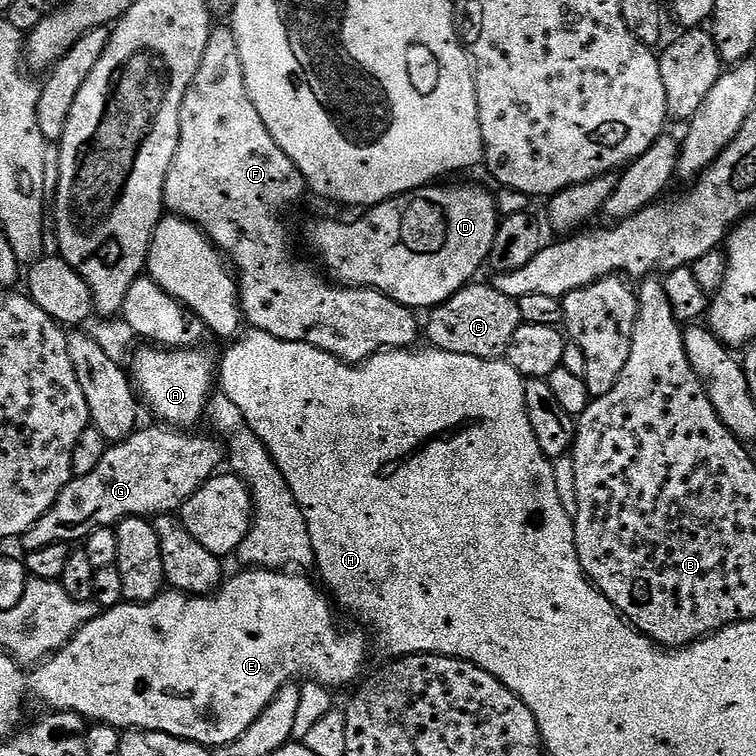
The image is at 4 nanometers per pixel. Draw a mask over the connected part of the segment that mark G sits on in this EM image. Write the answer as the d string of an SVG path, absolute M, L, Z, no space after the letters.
M141 427L130 438L113 443L102 462L98 462L98 470L73 478L62 494L58 494L54 506L24 533L23 551L30 553L42 550L42 546L83 541L95 528L111 528L127 516L155 518L175 513L206 481L217 475L216 467L225 463L226 449L219 439L199 436L196 430L156 427L160 428Z

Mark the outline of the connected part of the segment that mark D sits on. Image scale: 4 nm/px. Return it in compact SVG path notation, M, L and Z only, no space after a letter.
M429 186L426 188L415 188L412 192L403 192L401 196L396 196L393 200L387 200L376 205L375 208L367 209L357 220L352 220L349 224L343 224L340 220L320 220L312 228L312 248L316 251L318 259L324 263L323 271L335 283L353 288L373 288L379 292L385 292L394 302L413 310L431 310L438 307L442 302L446 302L458 290L462 290L466 285L473 283L477 279L476 271L480 267L488 264L490 246L494 246L494 234L496 227L500 225L502 219L496 211L496 197L484 188L436 188L440 186Z

